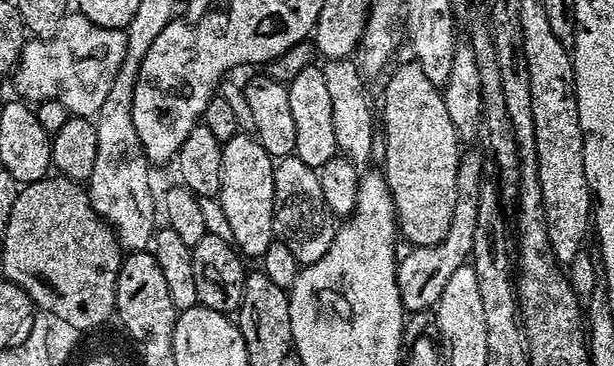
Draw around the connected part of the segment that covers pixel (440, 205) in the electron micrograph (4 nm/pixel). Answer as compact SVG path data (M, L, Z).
M407 60L407 65L402 65L390 78L386 81L386 90L382 93L382 127L380 129L386 132L386 169L384 168L384 176L390 194L394 200L394 210L398 214L398 228L403 234L410 233L410 237L414 240L415 246L419 245L435 245L444 239L444 235L448 235L448 227L452 227L452 215L456 211L456 203L458 202L458 168L464 156L463 146L460 144L460 138L456 127L452 127L452 118L448 116L448 107L444 107L444 99L439 86L432 83L432 79L428 79L428 75L424 75L424 71L419 67L417 61Z

